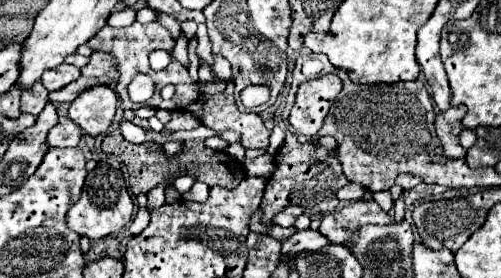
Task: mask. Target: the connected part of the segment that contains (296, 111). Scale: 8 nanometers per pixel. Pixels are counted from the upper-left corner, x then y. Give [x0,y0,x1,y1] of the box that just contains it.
[289,74,343,136]

